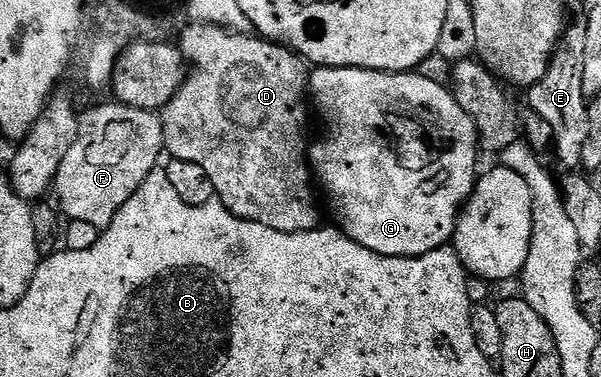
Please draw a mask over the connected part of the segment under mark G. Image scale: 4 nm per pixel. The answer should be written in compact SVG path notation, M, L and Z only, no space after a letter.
M323 66L314 69L307 78L307 94L315 107L315 114L321 117L325 125L325 139L309 146L309 164L313 177L325 189L329 202L333 205L333 214L337 217L336 225L355 244L363 244L363 248L371 248L371 252L379 252L392 258L422 258L432 250L440 251L441 246L450 245L453 233L457 231L457 220L469 197L473 195L473 187L477 185L477 154L479 155L479 139L477 129L459 108L452 89L448 85L440 86L433 78L424 78L421 72L386 72L384 70L360 70L354 66Z

